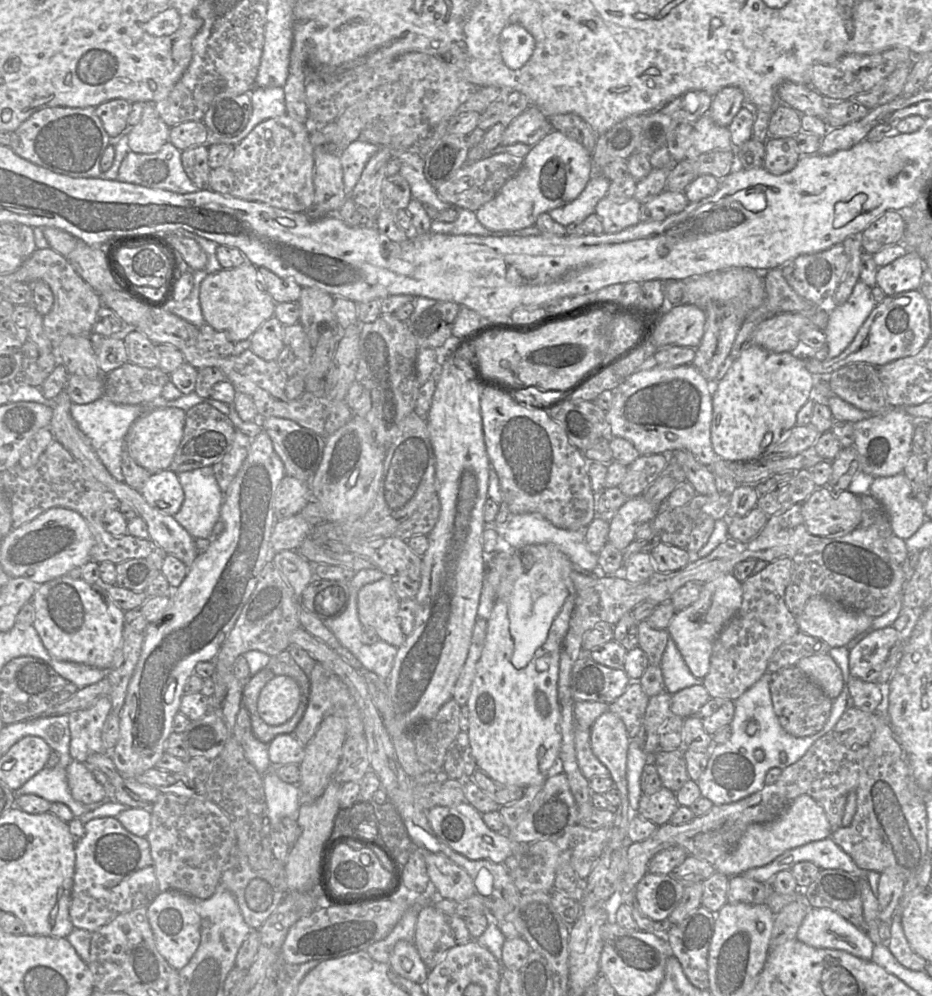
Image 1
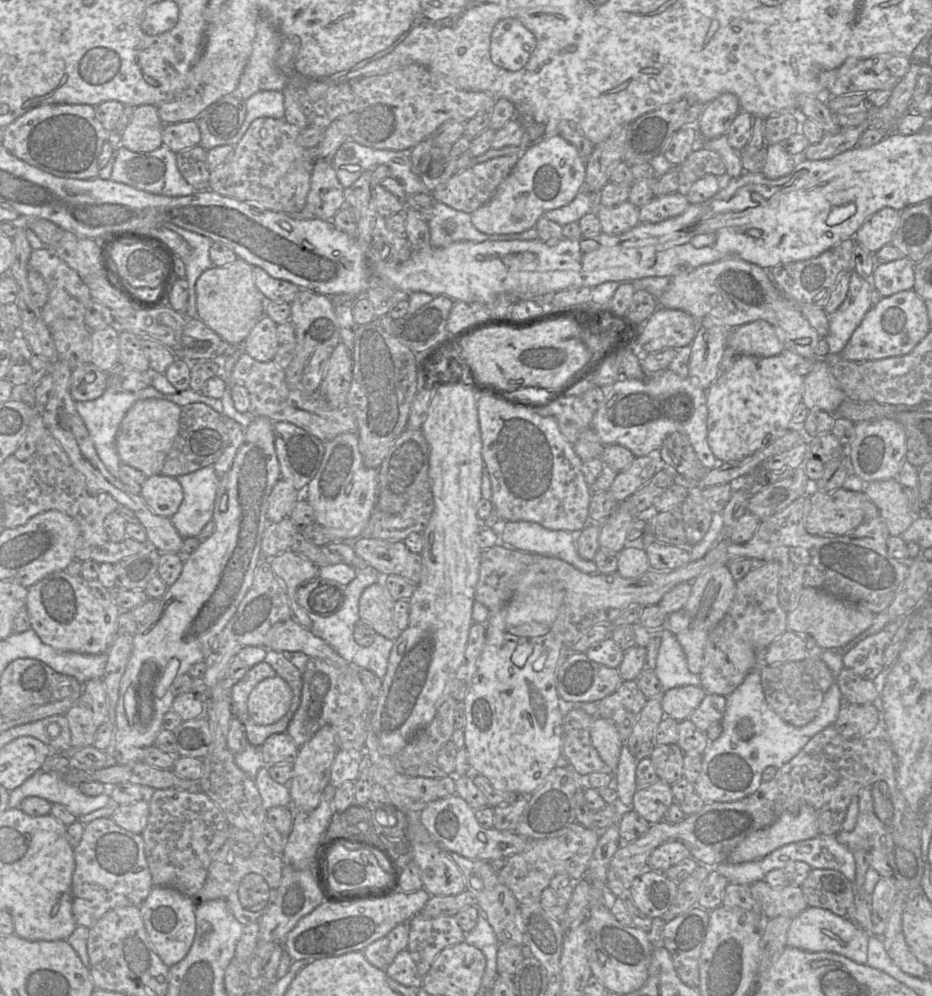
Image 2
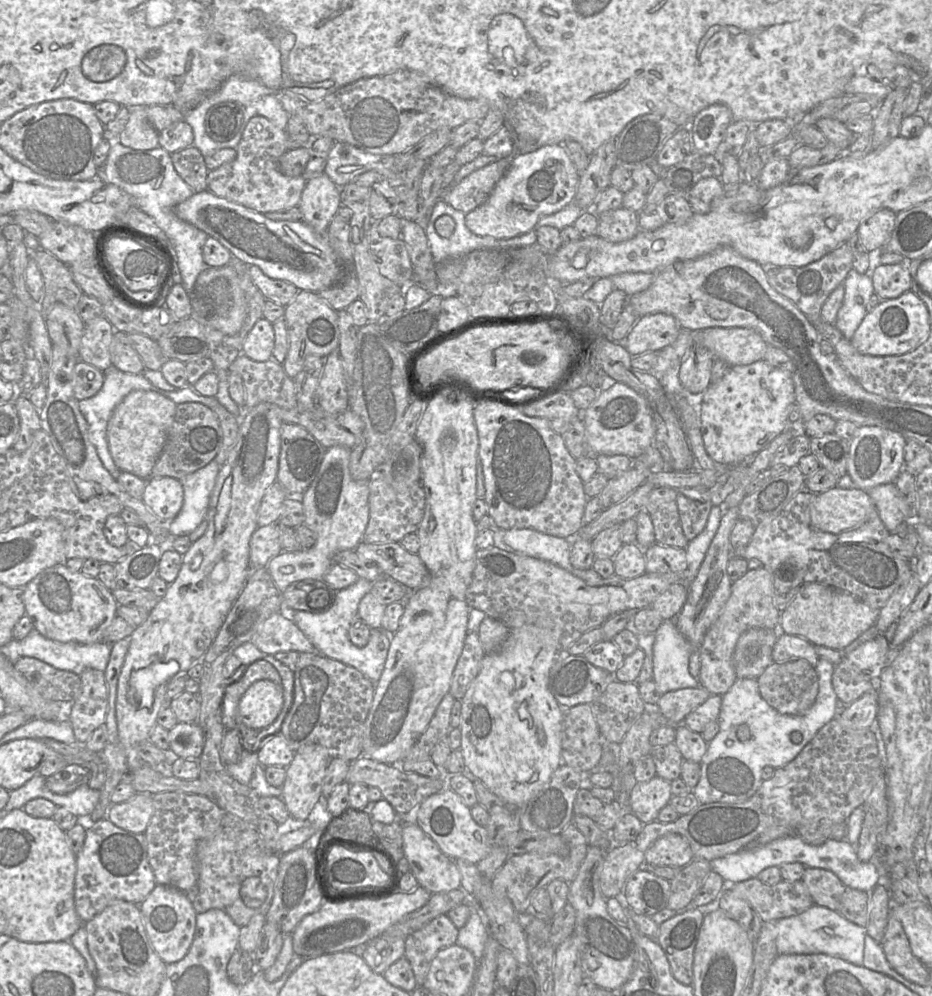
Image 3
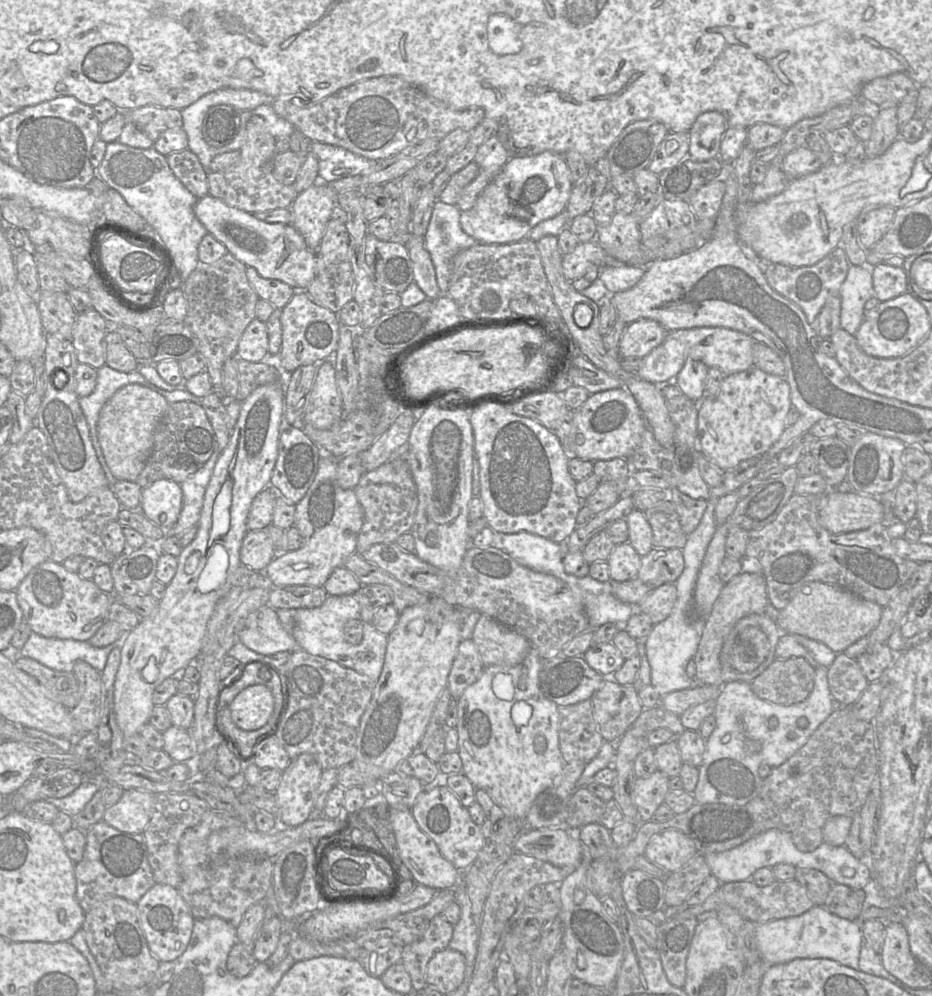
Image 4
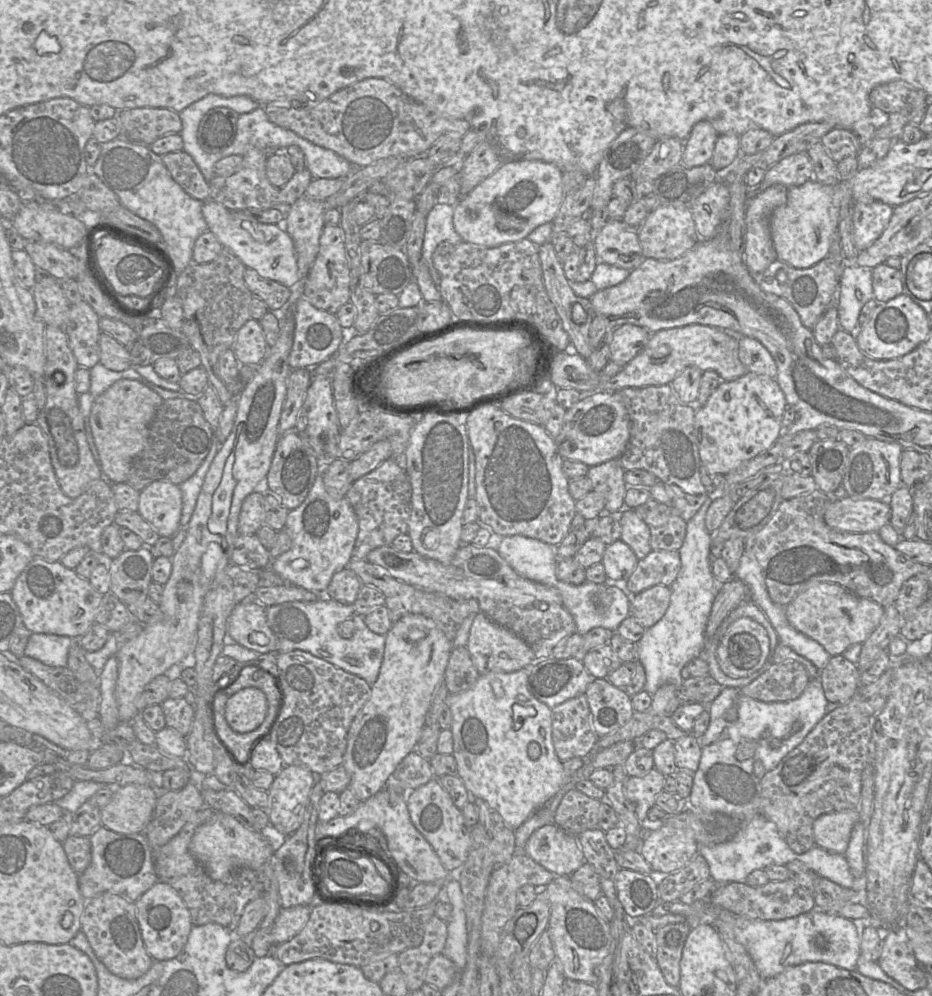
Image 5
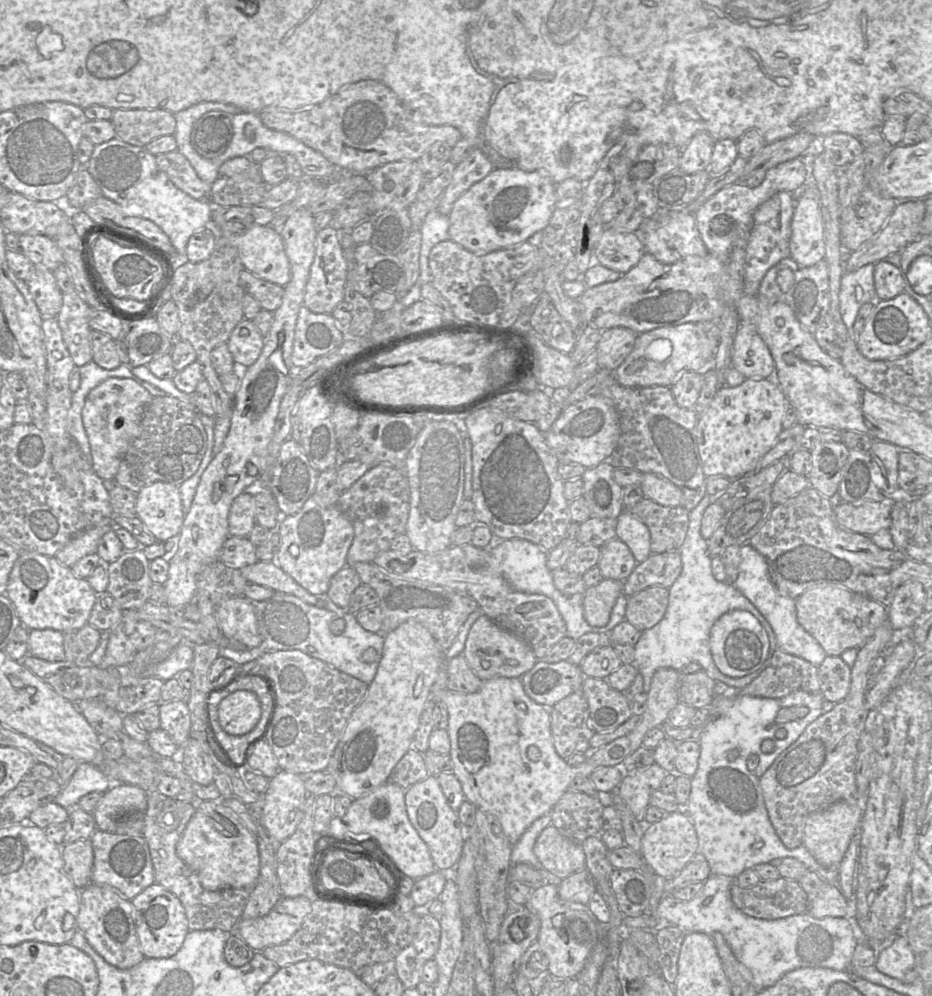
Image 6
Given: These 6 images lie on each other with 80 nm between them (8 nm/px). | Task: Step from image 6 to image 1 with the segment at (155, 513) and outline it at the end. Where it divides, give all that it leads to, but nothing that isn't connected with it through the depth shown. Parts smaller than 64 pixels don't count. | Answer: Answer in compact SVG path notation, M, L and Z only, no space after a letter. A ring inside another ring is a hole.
M170 469L150 475L139 492L151 507L171 516L179 511L185 498L178 475Z

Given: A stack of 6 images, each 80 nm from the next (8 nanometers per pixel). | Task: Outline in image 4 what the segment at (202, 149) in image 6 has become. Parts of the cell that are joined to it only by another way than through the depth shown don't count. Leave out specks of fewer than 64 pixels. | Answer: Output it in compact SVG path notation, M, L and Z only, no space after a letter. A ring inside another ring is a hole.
M226 104L210 108L202 123L202 136L206 143L213 147L230 143L239 130L240 113Z

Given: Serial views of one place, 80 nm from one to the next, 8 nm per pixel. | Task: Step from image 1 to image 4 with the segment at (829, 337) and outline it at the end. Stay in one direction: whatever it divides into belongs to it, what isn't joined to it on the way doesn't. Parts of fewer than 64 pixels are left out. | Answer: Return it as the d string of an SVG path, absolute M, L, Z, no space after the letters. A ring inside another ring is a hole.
M849 266L840 292L840 328L851 335L859 329L864 319L865 303L876 293L873 287L872 272L869 266Z

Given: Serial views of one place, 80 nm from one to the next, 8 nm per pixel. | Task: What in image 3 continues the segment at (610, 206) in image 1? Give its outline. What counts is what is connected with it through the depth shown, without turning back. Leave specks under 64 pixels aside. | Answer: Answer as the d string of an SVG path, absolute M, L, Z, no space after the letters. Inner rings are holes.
M624 207L604 212L598 219L597 235L609 242L629 240L640 230L638 213Z

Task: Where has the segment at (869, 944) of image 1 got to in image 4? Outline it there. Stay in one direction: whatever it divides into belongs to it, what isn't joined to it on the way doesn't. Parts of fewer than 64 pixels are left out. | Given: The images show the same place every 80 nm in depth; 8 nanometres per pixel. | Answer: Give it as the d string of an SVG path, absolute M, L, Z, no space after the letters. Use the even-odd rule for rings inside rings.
M813 906L799 916L772 920L755 926L755 943L760 959L766 967L799 958L822 958L859 969L863 941L862 929L857 922L834 915L824 906Z

